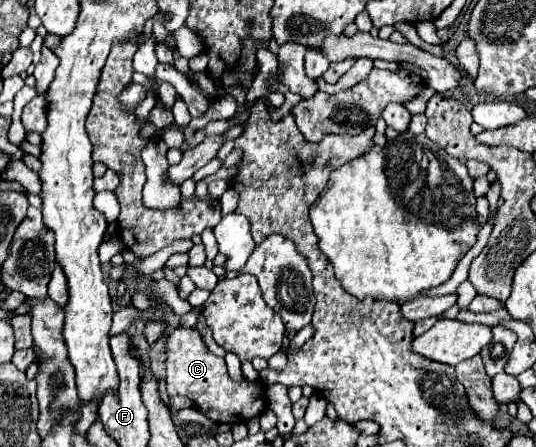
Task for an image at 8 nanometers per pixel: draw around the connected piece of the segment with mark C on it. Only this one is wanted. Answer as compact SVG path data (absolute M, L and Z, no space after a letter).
M174 328L172 334L166 336L166 388L168 394L178 394L184 396L188 400L194 402L196 410L202 412L204 416L208 416L212 422L216 424L238 424L238 422L248 422L252 418L258 418L266 406L266 386L258 380L248 380L246 376L242 376L242 380L232 380L228 374L228 366L224 362L222 356L216 356L208 350L208 346L202 342L200 332L194 328Z

